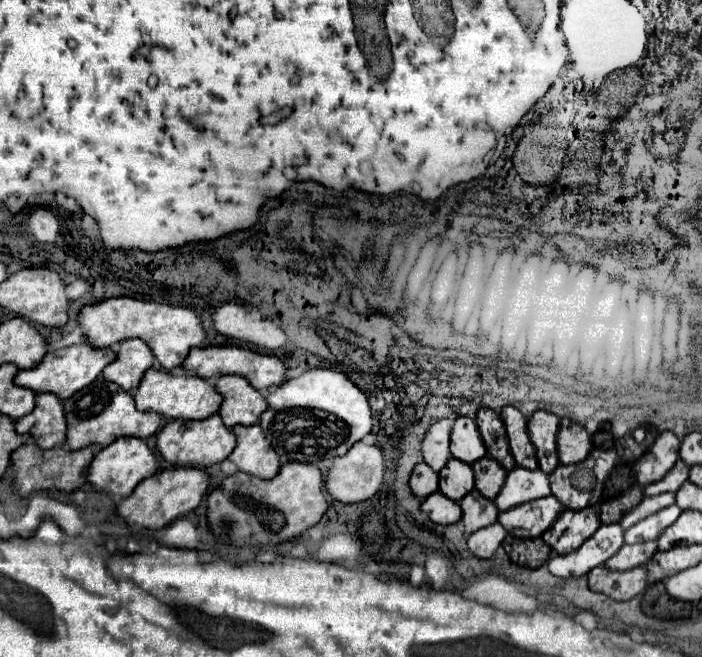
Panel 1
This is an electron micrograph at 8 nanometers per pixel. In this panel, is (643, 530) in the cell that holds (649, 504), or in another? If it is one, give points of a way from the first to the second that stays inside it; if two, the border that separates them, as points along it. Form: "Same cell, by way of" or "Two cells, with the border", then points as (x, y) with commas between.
Two cells, with the border (625, 530), (628, 530), (638, 521), (642, 521), (642, 519), (672, 505)

